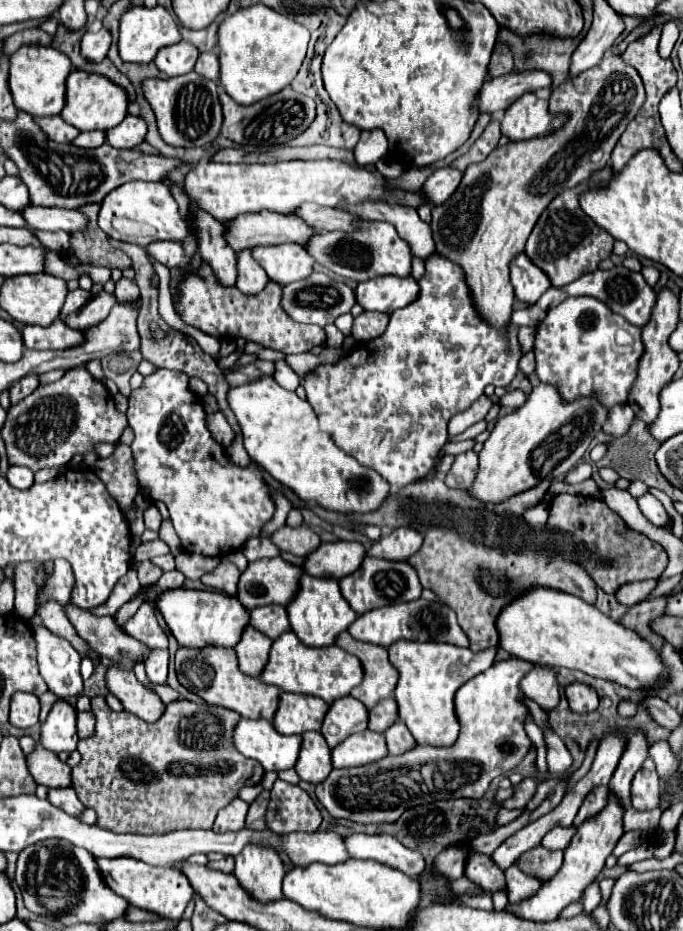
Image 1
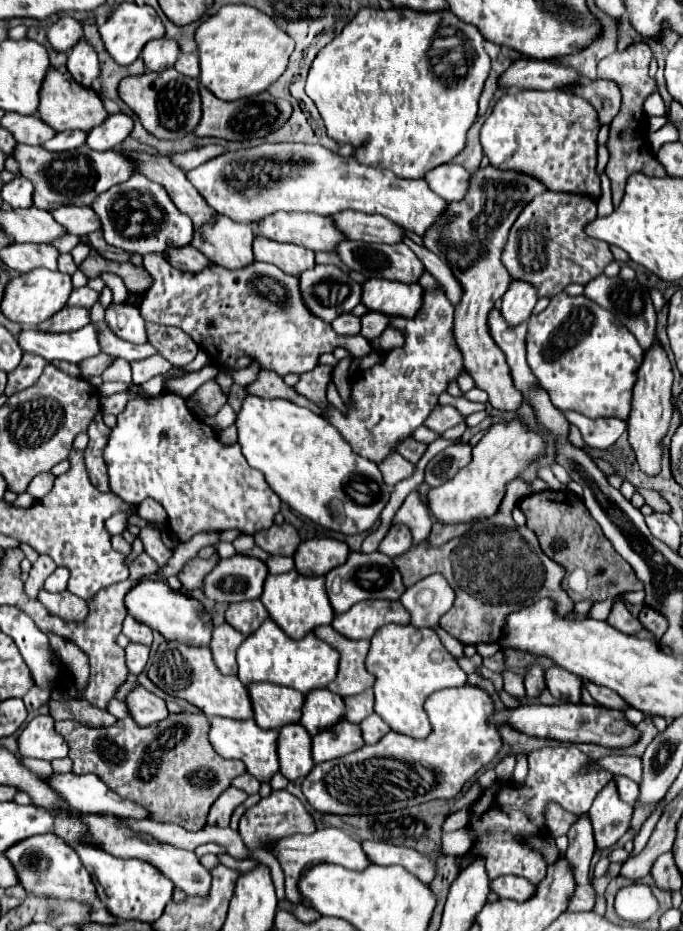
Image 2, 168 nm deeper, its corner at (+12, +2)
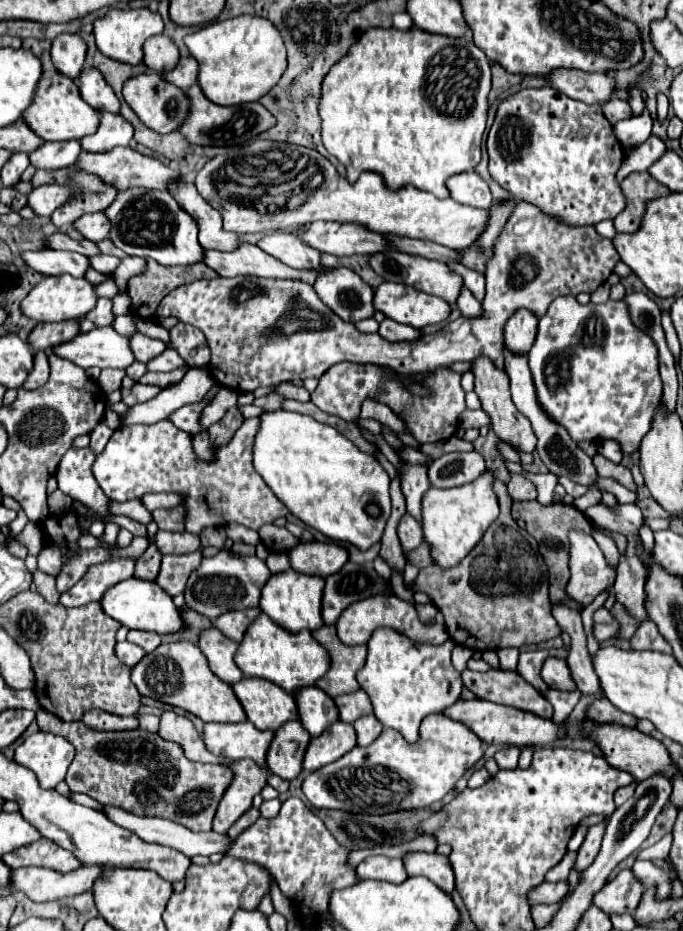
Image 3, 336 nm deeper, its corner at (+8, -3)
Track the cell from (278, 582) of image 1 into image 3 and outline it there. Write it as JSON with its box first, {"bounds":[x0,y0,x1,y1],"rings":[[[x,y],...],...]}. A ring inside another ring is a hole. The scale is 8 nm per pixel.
{"bounds":[185,551,271,619],"rings":[[[219,551],[211,559],[203,559],[201,567],[191,573],[185,589],[185,605],[209,619],[217,619],[219,615],[233,609],[249,609],[257,607],[261,599],[263,585],[271,577],[265,561],[257,557],[243,557],[231,551]]]}

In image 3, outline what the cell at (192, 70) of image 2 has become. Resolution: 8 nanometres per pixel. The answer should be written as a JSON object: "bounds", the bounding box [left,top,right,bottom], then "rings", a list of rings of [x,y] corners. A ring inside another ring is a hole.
{"bounds":[163,57,199,91],"rings":[[[187,57],[187,59],[181,59],[179,65],[173,71],[163,73],[163,77],[169,83],[175,83],[177,87],[181,87],[181,89],[187,91],[187,87],[191,87],[191,85],[197,83],[197,73],[199,73],[199,67],[197,67],[195,59]]]}

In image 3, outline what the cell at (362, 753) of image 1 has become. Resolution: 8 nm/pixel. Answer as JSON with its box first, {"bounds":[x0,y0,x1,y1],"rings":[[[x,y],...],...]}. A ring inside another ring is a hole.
{"bounds":[303,721,357,771],"rings":[[[337,721],[329,729],[325,729],[319,737],[311,739],[311,743],[305,751],[303,769],[317,771],[319,767],[325,767],[325,765],[341,759],[355,745],[357,745],[357,735],[355,735],[353,725]]]}

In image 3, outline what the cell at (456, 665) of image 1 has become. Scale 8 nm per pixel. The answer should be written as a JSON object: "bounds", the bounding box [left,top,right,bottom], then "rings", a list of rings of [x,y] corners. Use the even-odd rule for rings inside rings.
{"bounds":[357,627,463,743],"rings":[[[379,627],[371,635],[367,647],[367,663],[357,673],[357,681],[361,689],[367,691],[373,713],[383,727],[399,731],[409,743],[419,739],[419,723],[425,715],[441,713],[461,699],[463,679],[451,665],[451,651],[455,647],[451,639],[441,645],[431,645],[407,639],[407,635],[395,629]]]}

